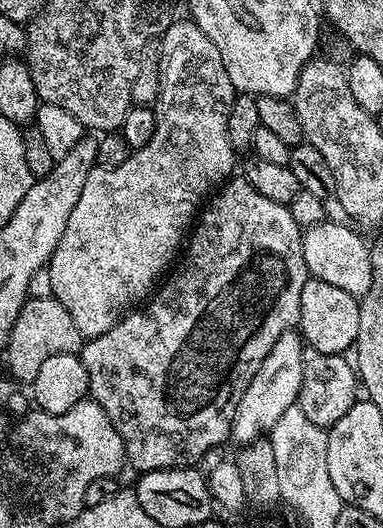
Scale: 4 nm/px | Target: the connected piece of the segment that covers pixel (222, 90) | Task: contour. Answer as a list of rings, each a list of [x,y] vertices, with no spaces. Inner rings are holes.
[[[174,19],[159,40],[161,90],[155,108],[157,129],[153,141],[136,149],[129,155],[127,162],[123,162],[123,166],[94,166],[89,171],[87,182],[83,182],[83,194],[79,194],[79,202],[75,202],[75,210],[71,210],[71,218],[67,218],[67,226],[63,226],[59,246],[55,246],[47,265],[53,299],[60,302],[67,314],[71,314],[79,334],[85,340],[105,334],[111,330],[111,326],[121,321],[122,316],[150,299],[151,293],[166,275],[165,267],[172,262],[177,247],[178,252],[182,247],[202,207],[201,199],[210,195],[207,185],[197,184],[189,188],[187,177],[177,177],[177,155],[181,148],[165,140],[209,140],[205,144],[205,169],[201,176],[213,190],[220,189],[227,178],[234,175],[235,149],[227,138],[227,118],[233,105],[235,89],[231,78],[227,78],[219,50],[215,50],[215,42],[211,42],[211,38],[207,38],[207,34],[203,34],[203,30],[199,30],[192,19],[184,19]]]

